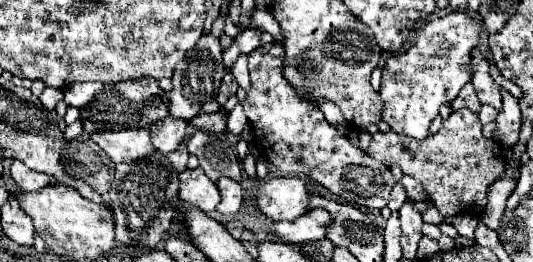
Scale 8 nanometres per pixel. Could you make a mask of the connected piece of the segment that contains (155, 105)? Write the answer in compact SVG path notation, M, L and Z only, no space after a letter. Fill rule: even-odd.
M143 76L139 80L127 80L117 84L105 84L93 100L81 108L81 122L85 134L93 130L123 130L123 128L149 128L153 122L169 116L169 98L157 86L155 78Z

